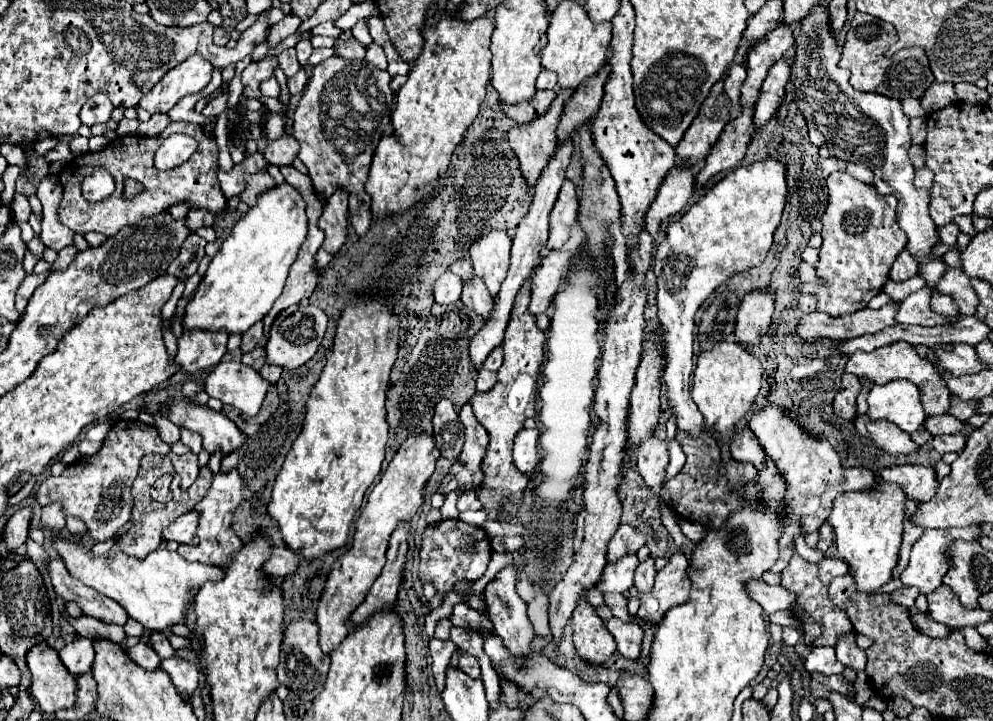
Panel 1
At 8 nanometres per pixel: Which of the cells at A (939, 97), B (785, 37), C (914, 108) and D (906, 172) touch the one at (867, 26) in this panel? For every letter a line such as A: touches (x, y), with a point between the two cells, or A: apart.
A: touches (926, 90)
B: apart
C: touches (911, 97)
D: touches (860, 90)

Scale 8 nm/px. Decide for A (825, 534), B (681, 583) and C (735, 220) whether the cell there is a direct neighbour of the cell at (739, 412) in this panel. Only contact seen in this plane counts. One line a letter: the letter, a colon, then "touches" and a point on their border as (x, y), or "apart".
A: apart
B: apart
C: touches (697, 407)

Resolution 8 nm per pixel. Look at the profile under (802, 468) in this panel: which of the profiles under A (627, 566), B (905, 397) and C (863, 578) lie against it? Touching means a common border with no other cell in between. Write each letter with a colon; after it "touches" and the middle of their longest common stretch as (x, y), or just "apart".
A: apart
B: apart
C: touches (847, 491)

